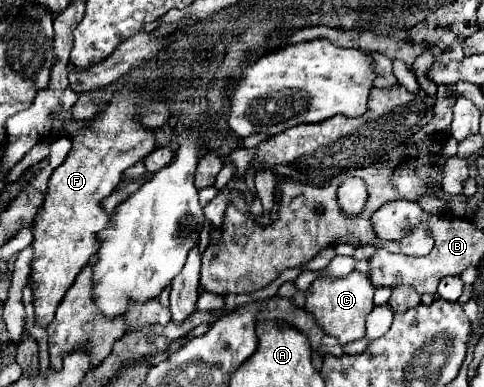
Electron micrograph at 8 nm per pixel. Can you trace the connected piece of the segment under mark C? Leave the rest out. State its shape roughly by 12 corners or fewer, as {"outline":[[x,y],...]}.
{"outline":[[362,272],[316,278],[304,310],[340,344],[366,334],[374,286]]}

